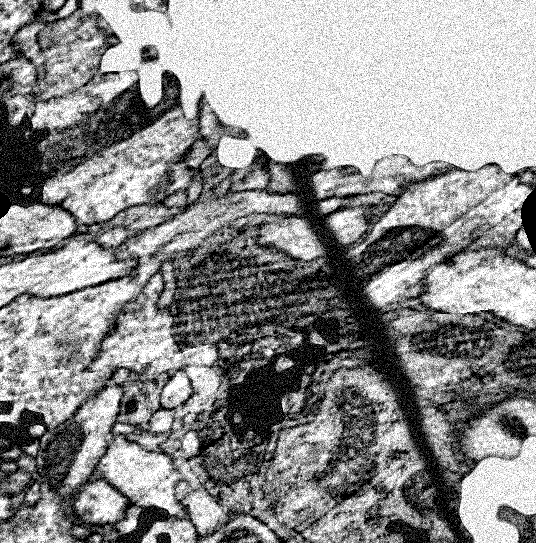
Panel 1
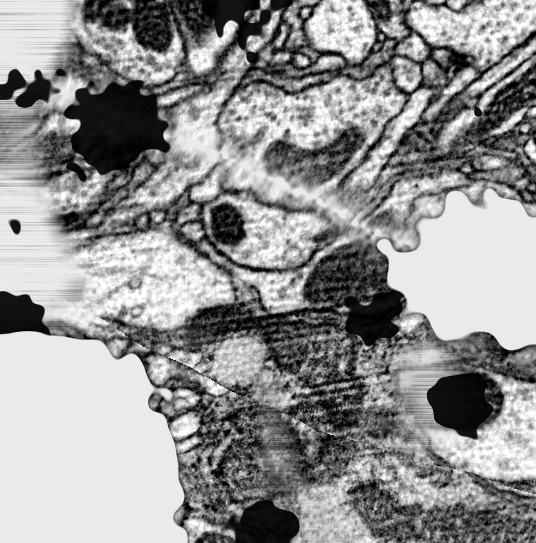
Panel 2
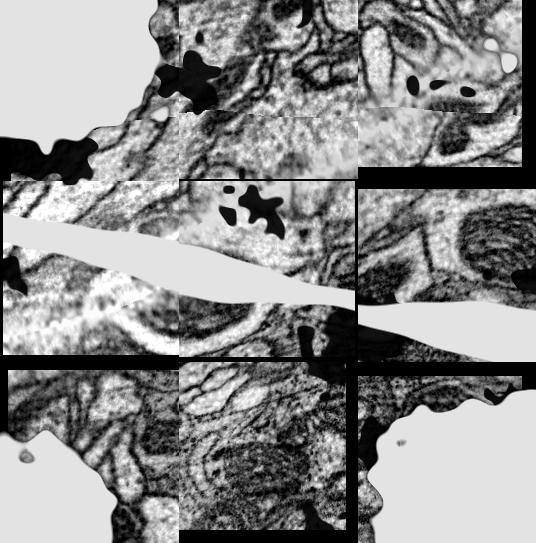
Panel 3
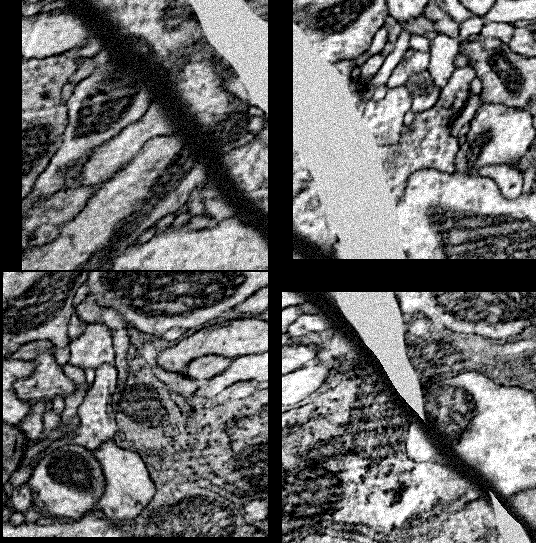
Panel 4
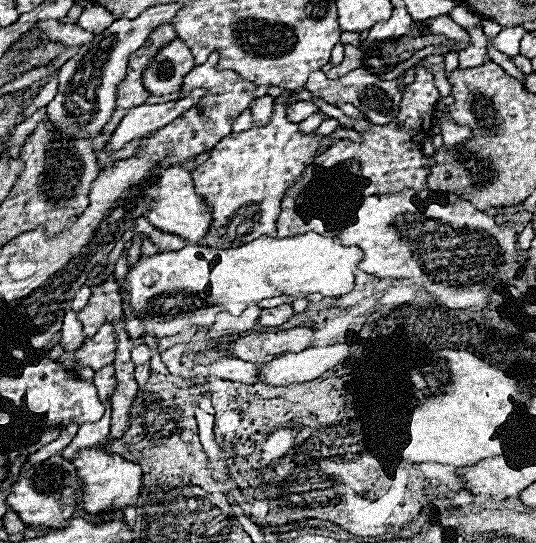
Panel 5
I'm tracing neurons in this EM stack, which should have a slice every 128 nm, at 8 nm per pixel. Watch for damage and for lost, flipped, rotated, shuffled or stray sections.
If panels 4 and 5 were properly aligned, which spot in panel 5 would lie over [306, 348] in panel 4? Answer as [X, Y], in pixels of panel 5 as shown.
[287, 340]

